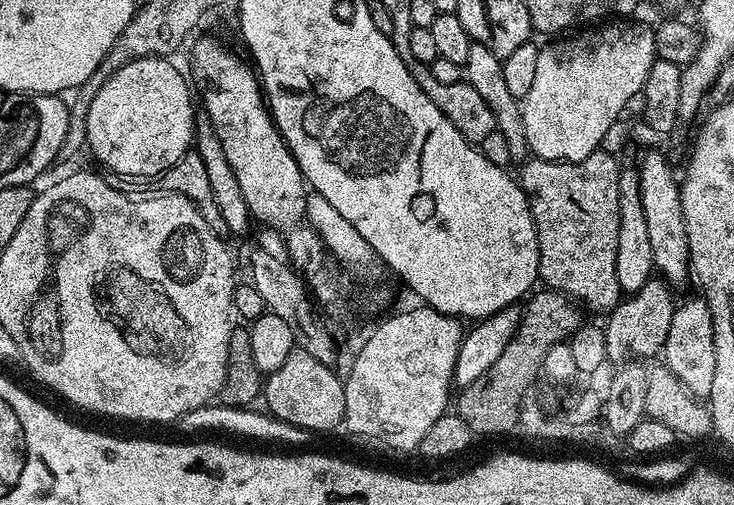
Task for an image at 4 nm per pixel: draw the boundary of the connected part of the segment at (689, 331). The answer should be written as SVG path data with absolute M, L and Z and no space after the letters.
M696 294L693 300L681 299L674 310L674 318L670 318L670 331L666 334L666 342L662 353L663 367L668 368L682 382L687 392L697 398L707 398L710 386L714 386L714 322L710 314L710 306L703 295Z

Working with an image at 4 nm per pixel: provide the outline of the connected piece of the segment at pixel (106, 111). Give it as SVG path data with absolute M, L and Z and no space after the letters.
M162 56L138 58L122 66L94 94L90 114L86 114L86 148L98 163L105 164L108 172L129 178L159 178L193 147L194 92L186 76L184 81L183 74L172 63Z

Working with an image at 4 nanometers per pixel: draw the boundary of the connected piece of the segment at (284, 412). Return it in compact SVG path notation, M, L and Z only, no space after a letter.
M293 348L290 358L286 358L278 370L267 373L262 384L263 407L283 422L293 423L313 434L328 432L336 427L339 429L344 422L346 394L344 381L339 375L336 377L336 370L335 367L318 362L318 358L314 358L314 354L305 348Z

